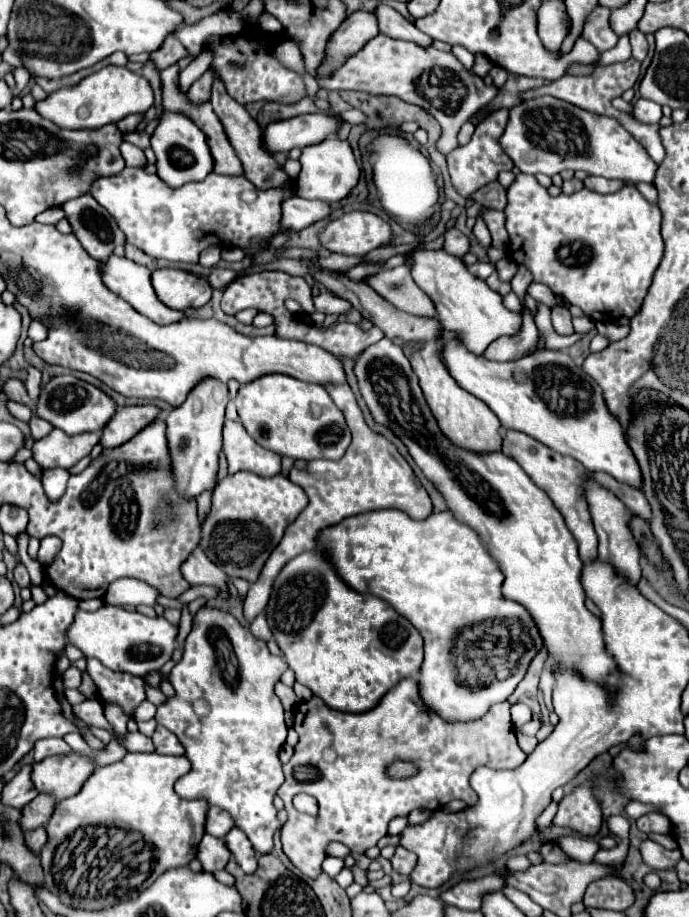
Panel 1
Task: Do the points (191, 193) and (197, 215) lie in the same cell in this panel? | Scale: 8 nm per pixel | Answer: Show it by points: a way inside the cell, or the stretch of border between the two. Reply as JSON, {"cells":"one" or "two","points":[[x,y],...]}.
{"cells":"one","points":[[200,203]]}

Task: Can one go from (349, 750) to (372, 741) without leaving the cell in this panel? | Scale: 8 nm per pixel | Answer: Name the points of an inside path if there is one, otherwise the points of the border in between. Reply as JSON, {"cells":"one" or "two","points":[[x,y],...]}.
{"cells":"one","points":[[361,746]]}

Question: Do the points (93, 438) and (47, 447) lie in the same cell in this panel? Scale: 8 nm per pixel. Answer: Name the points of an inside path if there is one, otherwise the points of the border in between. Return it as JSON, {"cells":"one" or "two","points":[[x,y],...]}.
{"cells":"one","points":[[70,448]]}

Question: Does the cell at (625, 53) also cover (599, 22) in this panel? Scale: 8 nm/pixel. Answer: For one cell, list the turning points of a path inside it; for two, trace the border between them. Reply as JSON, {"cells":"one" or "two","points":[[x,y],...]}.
{"cells":"two","points":[[600,53],[604,53],[605,51],[608,51],[609,49],[615,47],[615,45],[617,45],[617,43],[619,42],[620,36]]}

